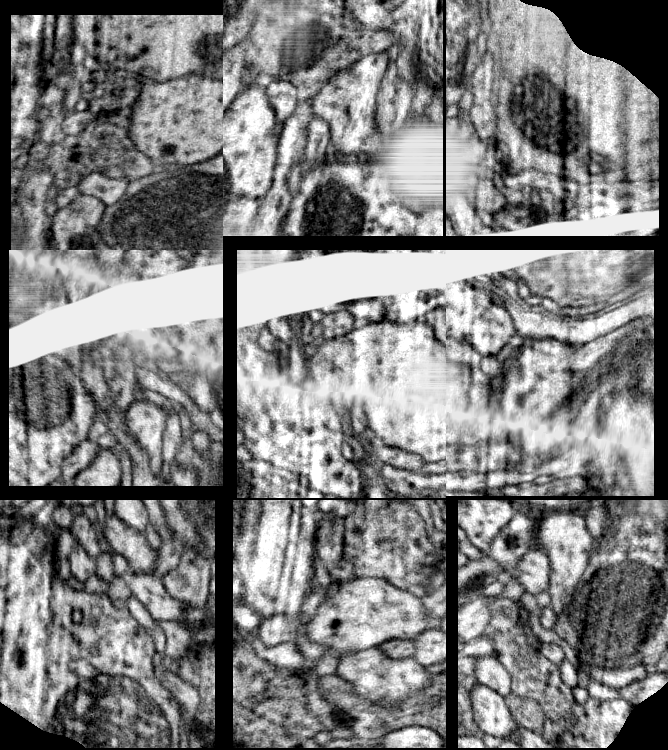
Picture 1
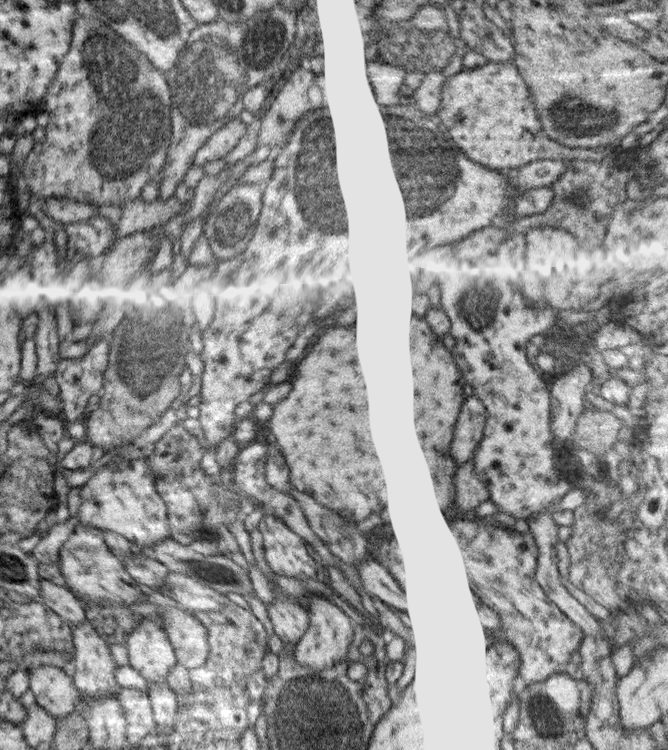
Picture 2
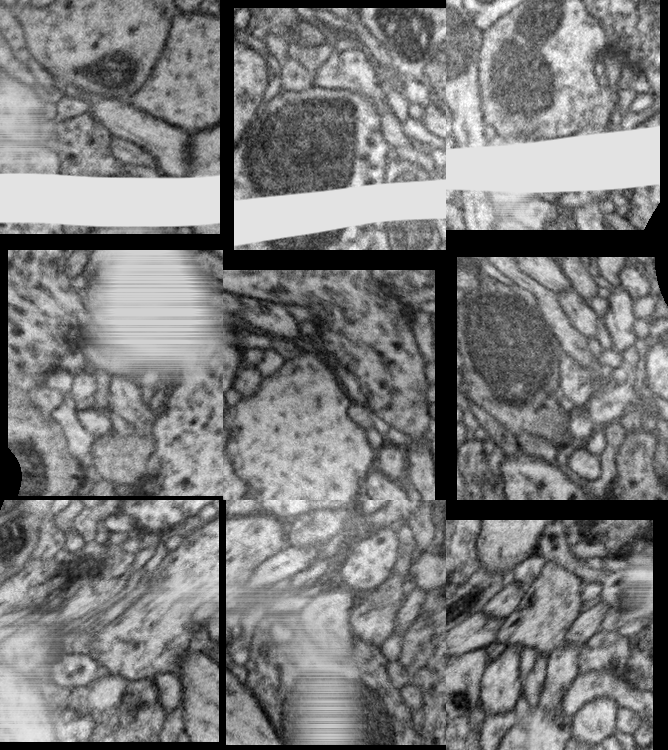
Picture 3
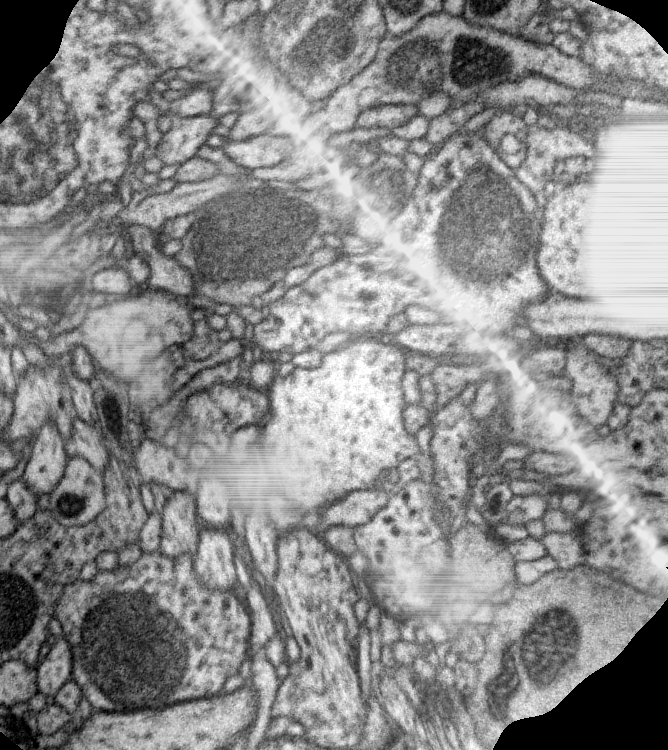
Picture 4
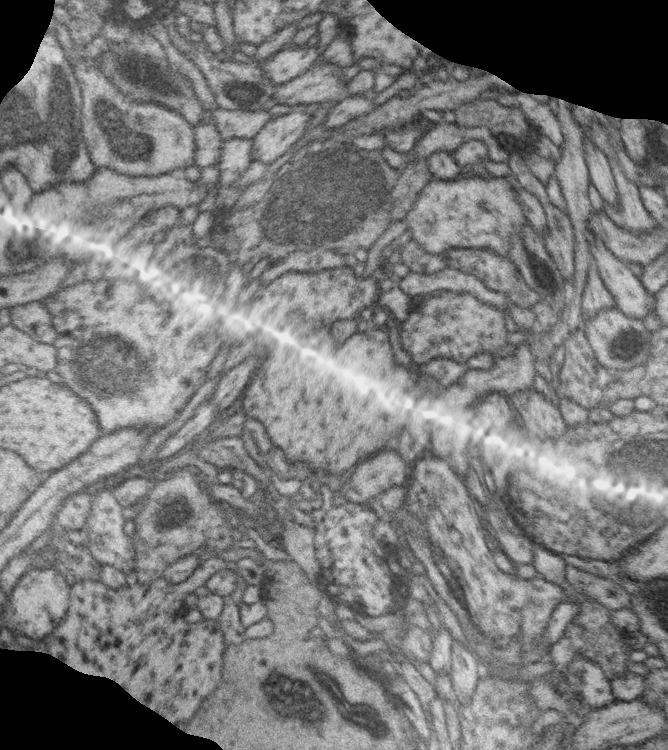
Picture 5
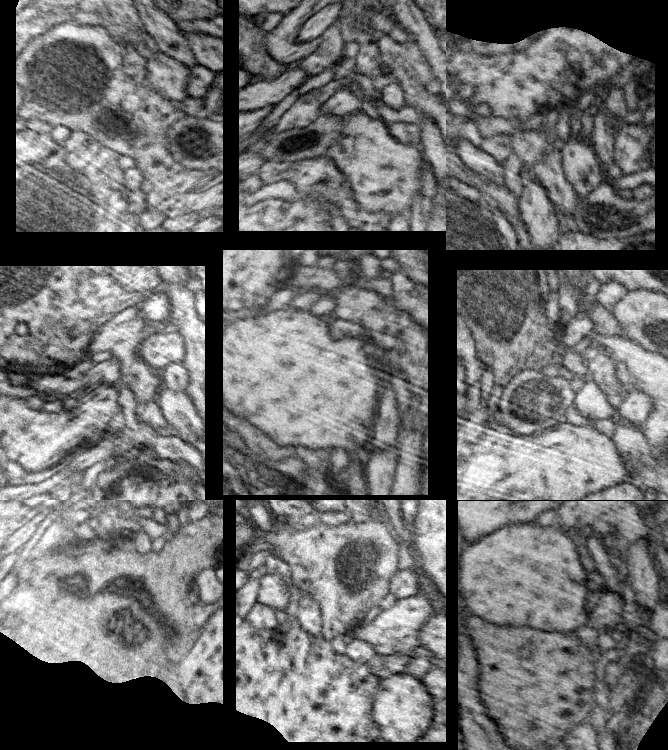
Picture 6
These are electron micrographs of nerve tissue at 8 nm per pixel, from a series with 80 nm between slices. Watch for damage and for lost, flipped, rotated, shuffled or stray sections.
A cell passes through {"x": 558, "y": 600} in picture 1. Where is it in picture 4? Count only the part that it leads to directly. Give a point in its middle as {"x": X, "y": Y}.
{"x": 212, "y": 564}

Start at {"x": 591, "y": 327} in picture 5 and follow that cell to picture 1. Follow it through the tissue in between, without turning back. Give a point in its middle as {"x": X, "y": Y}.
{"x": 490, "y": 671}

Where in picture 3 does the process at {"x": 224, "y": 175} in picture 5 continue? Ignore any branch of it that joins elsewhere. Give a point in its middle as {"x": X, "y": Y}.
{"x": 535, "y": 214}

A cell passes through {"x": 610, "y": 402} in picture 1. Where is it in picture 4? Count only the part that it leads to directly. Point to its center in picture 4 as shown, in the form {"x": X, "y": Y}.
{"x": 141, "y": 745}

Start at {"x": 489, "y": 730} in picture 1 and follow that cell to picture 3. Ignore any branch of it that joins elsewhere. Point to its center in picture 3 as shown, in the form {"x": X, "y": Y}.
{"x": 501, "y": 692}

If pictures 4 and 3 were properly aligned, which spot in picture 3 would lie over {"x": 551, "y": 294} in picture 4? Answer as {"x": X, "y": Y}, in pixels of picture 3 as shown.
{"x": 197, "y": 140}

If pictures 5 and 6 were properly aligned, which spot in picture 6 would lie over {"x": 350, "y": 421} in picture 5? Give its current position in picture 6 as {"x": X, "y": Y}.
{"x": 238, "y": 384}

